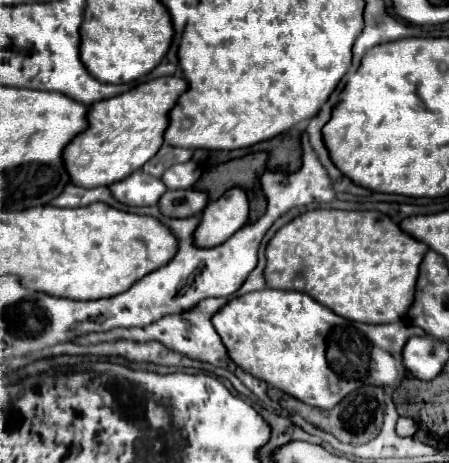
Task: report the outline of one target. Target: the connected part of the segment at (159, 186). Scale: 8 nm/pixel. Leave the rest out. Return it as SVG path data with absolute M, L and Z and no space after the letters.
M134 172L128 180L112 184L110 192L126 206L152 206L158 204L160 196L166 192L166 184L160 178L154 178L144 172Z

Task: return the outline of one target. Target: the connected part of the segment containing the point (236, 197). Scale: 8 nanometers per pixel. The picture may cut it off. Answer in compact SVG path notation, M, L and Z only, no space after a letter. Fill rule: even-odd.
M232 188L222 194L216 202L210 202L196 230L196 244L202 248L212 248L212 244L222 244L238 232L248 222L248 198L242 188Z

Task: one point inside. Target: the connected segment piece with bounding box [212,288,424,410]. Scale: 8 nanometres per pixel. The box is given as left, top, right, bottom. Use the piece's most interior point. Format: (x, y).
(287, 339)

